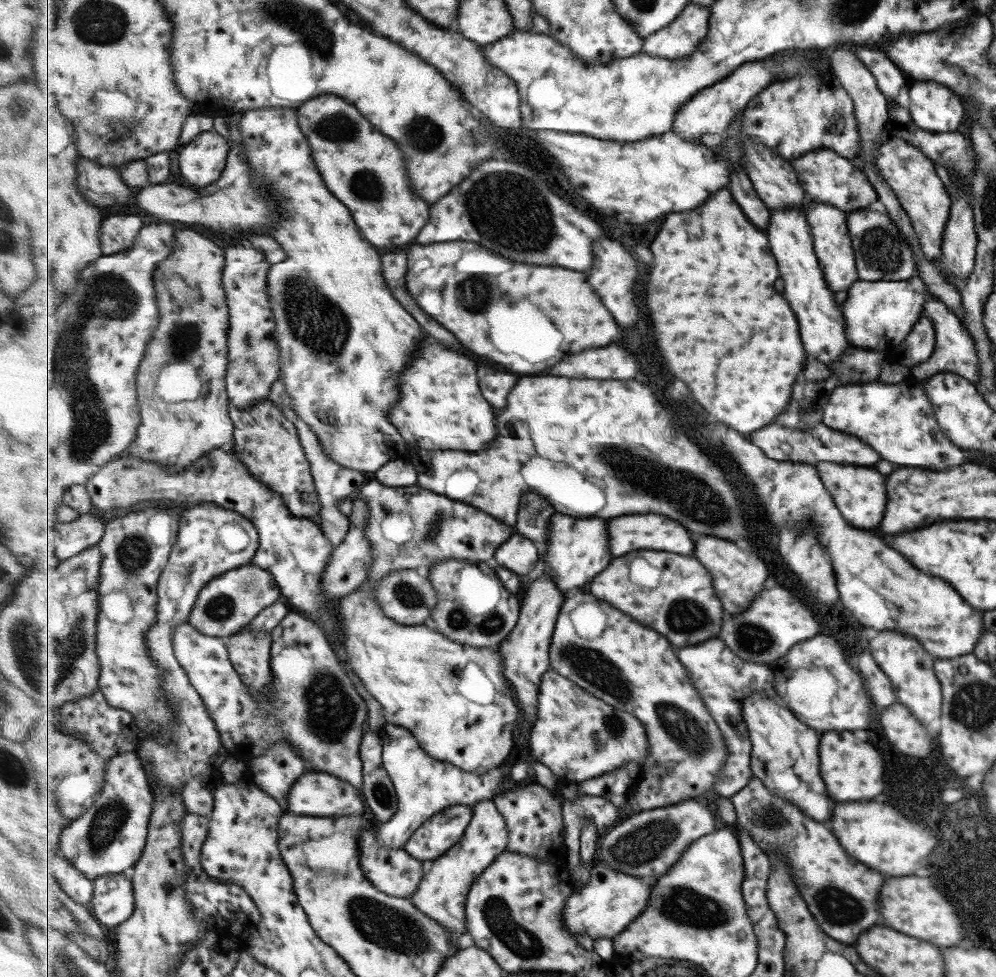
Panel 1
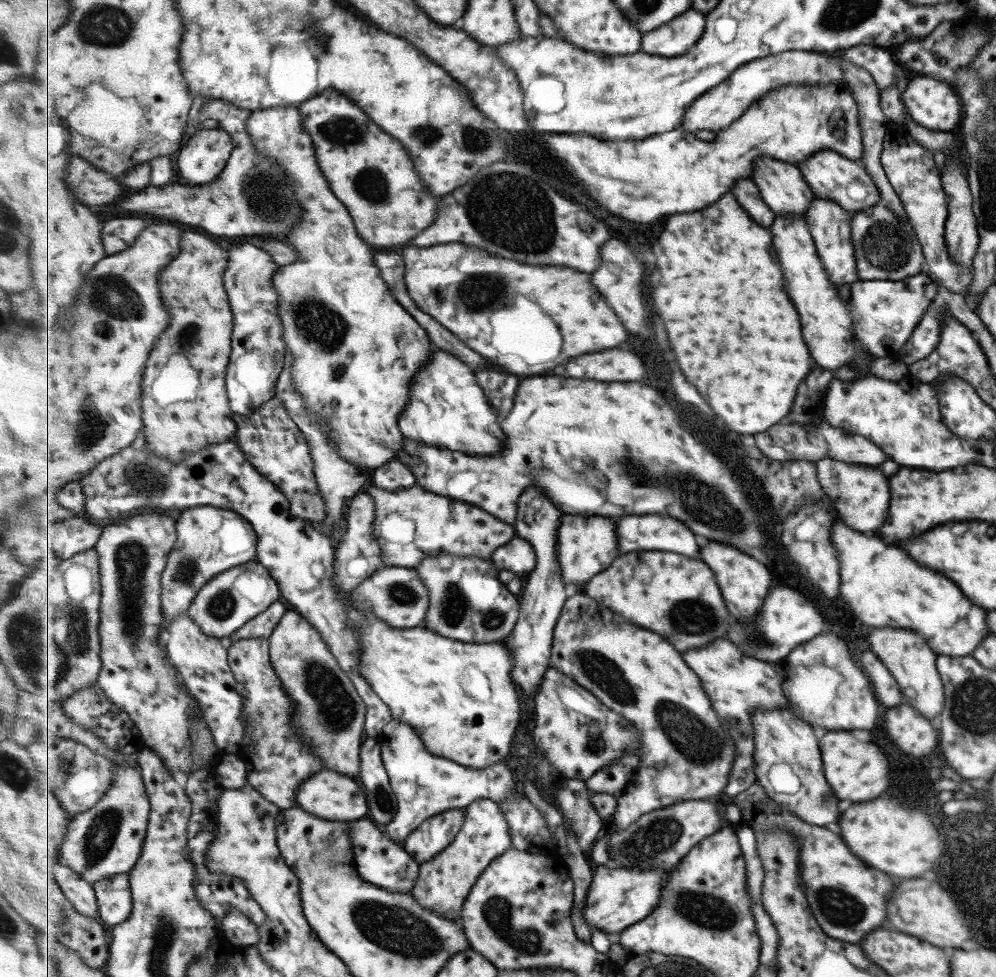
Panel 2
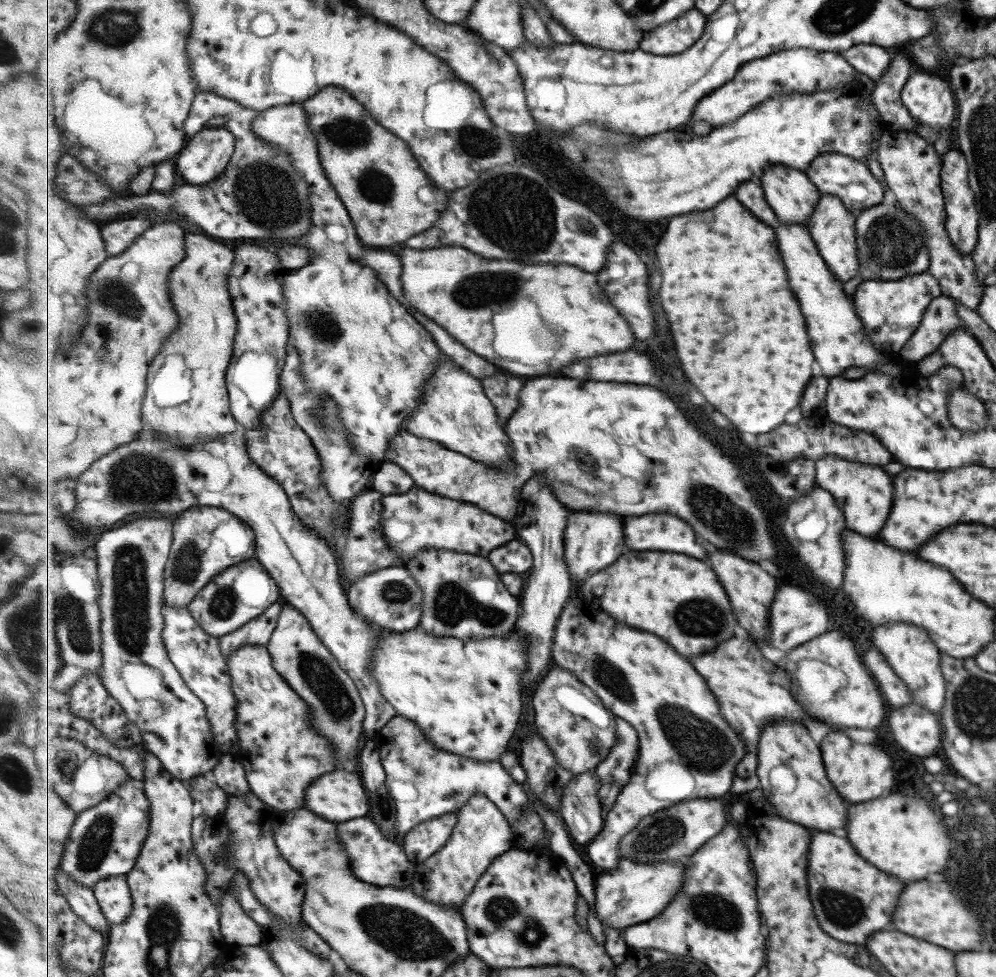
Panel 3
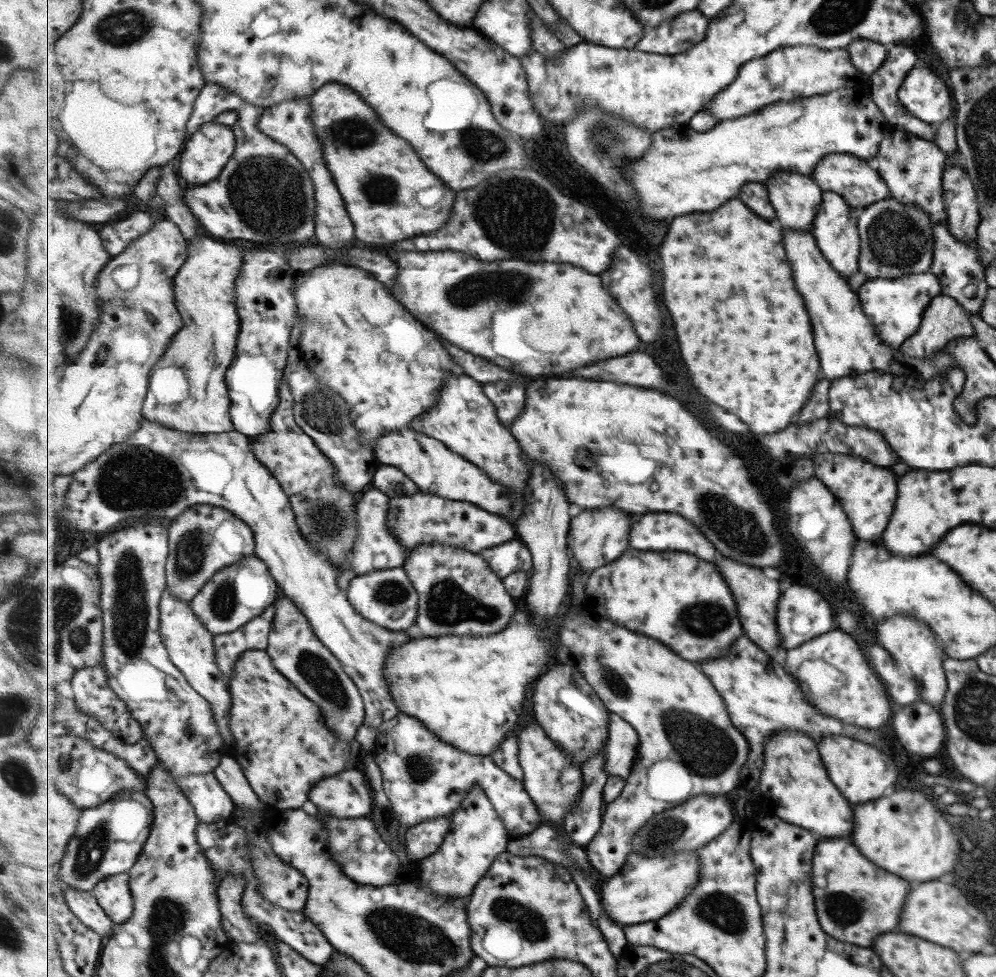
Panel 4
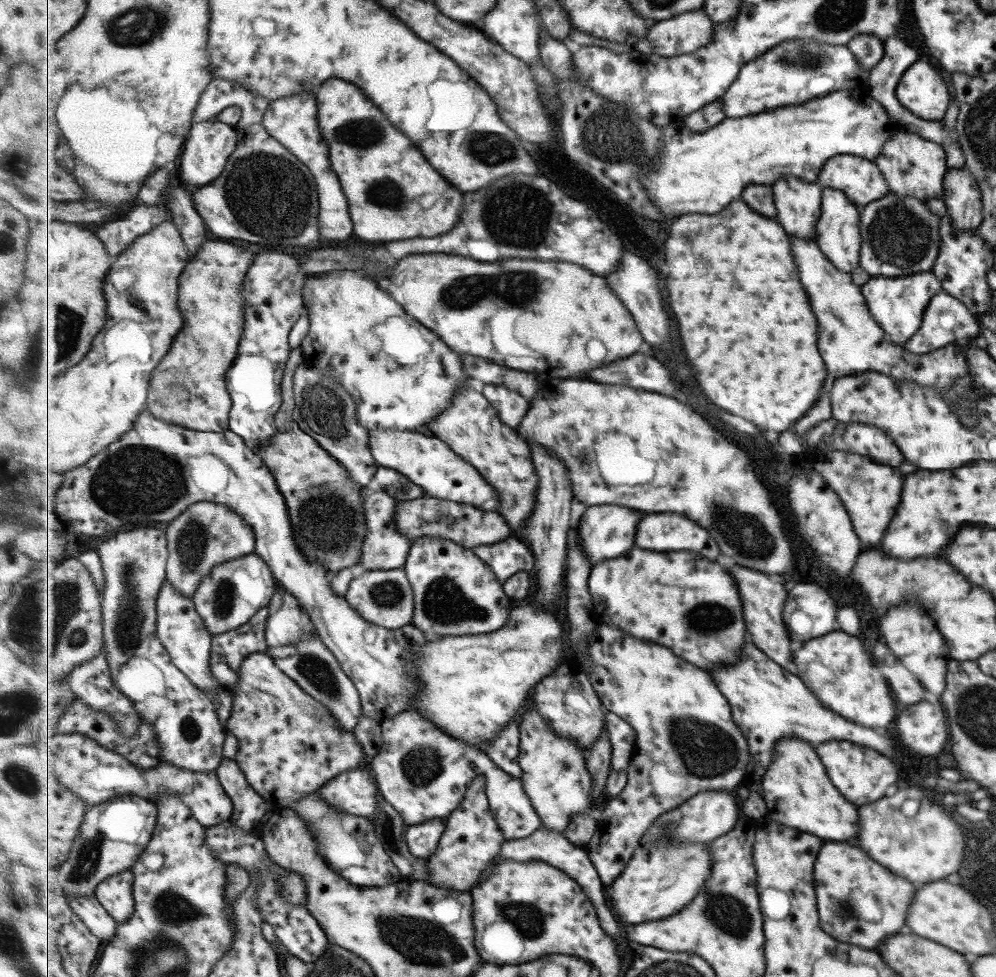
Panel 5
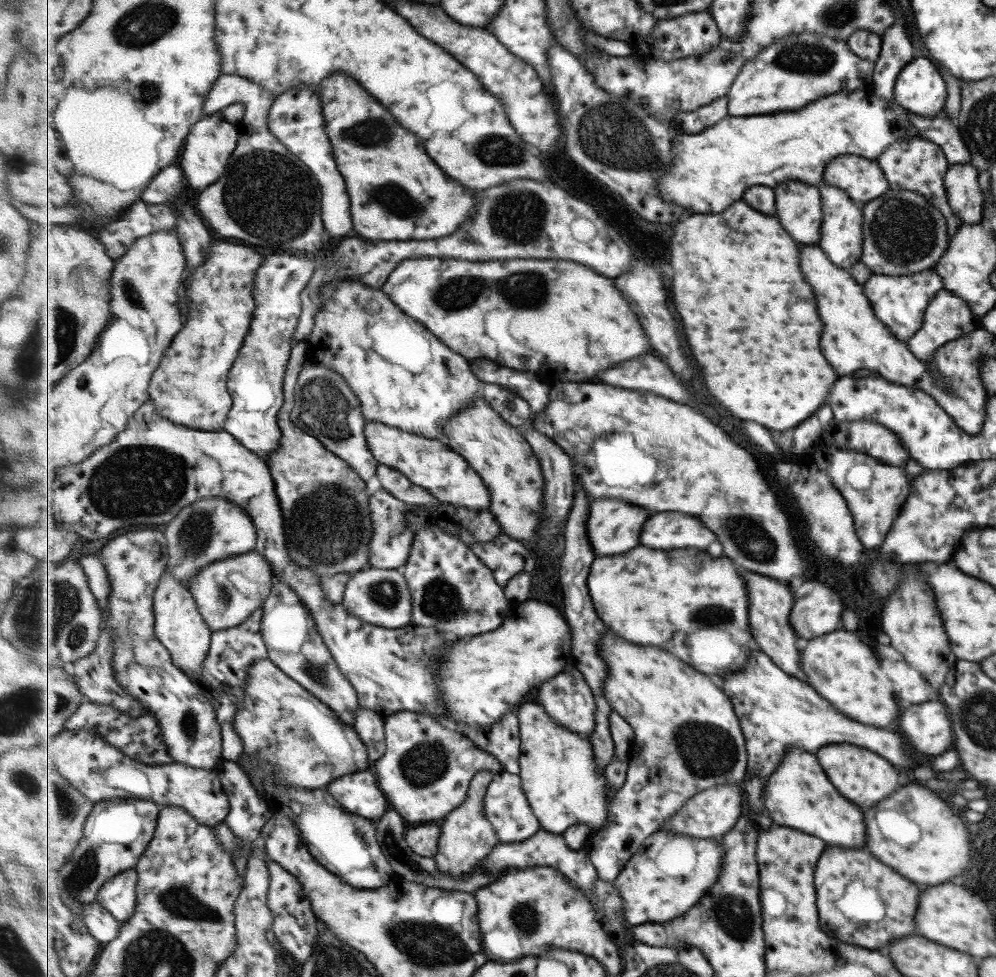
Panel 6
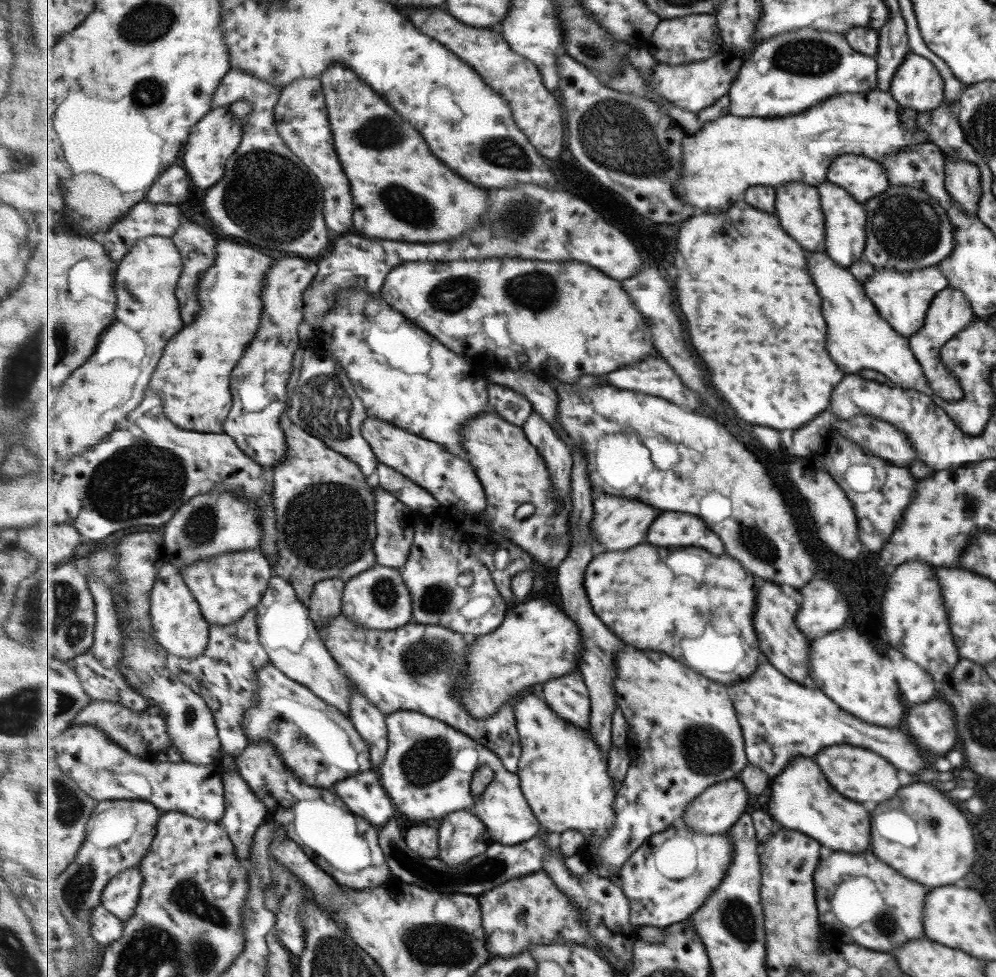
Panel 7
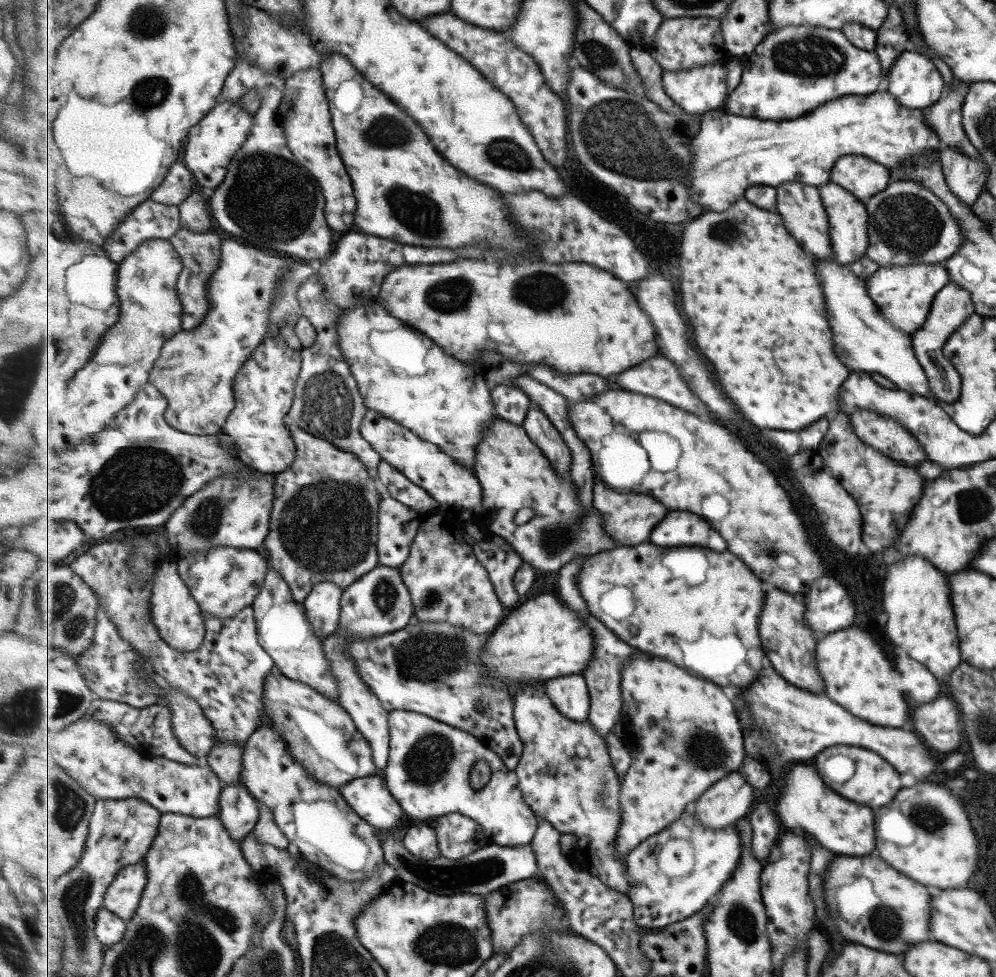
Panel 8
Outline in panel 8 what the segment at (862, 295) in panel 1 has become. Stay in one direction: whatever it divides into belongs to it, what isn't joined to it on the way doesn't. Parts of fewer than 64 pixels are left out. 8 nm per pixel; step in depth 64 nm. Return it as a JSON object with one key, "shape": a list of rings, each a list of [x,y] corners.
{"shape":[[[941,263],[882,266],[869,276],[869,298],[895,330],[912,333],[923,326],[935,293],[949,281],[947,269]]]}

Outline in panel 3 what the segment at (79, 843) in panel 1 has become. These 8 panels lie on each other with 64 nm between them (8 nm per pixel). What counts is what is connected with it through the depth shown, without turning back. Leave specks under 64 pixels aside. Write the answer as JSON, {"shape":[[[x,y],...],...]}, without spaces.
{"shape":[[[131,778],[125,786],[117,788],[107,801],[92,809],[84,810],[77,816],[68,844],[66,844],[65,855],[60,867],[71,878],[71,881],[84,884],[93,888],[97,883],[116,875],[129,875],[136,867],[144,844],[149,837],[149,828],[152,818],[152,806],[146,794],[142,782]]]}

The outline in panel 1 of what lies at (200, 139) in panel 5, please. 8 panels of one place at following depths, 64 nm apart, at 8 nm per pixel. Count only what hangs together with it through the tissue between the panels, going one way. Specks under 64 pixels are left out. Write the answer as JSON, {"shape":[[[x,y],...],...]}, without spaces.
{"shape":[[[202,132],[178,151],[181,176],[197,188],[216,183],[228,166],[231,150],[229,140],[219,132]]]}

